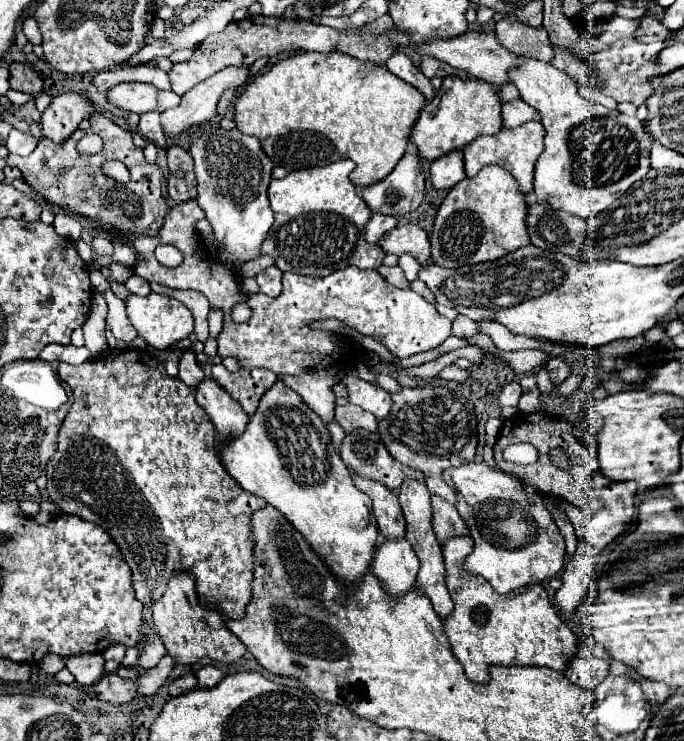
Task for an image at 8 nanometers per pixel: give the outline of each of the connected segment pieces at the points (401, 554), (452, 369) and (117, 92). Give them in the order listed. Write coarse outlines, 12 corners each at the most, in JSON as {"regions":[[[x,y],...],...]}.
{"regions":[[[383,541],[373,575],[393,597],[409,593],[417,555],[409,541]],[[447,365],[439,373],[447,381],[465,381],[469,373],[457,365]],[[119,83],[107,101],[127,113],[157,109],[157,87]]]}

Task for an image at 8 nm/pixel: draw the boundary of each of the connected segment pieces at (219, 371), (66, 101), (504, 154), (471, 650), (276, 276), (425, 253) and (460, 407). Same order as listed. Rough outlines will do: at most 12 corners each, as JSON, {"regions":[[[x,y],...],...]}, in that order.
{"regions":[[[213,365],[211,375],[249,417],[277,381],[267,369],[231,373]],[[75,93],[53,97],[41,133],[63,143],[93,113]],[[523,123],[469,143],[465,173],[485,165],[513,173],[521,193],[533,191],[543,153],[541,123]],[[443,547],[443,627],[467,677],[491,665],[563,673],[577,637],[545,589],[499,595]],[[269,267],[257,275],[261,293],[281,293],[281,271]],[[397,225],[379,247],[397,257],[409,253],[421,265],[431,257],[419,225]],[[447,387],[399,389],[383,445],[451,505],[443,471],[475,459],[473,403]]]}

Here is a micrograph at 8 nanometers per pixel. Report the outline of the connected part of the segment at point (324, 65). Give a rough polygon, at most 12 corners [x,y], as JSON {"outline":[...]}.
{"outline":[[299,53],[237,97],[287,171],[385,179],[425,97],[381,65]]}

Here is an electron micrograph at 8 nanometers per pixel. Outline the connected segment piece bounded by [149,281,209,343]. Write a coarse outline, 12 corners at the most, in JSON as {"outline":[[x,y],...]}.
{"outline":[[161,283],[151,291],[175,297],[195,317],[195,335],[201,343],[209,337],[209,301],[197,291],[175,291]]}

